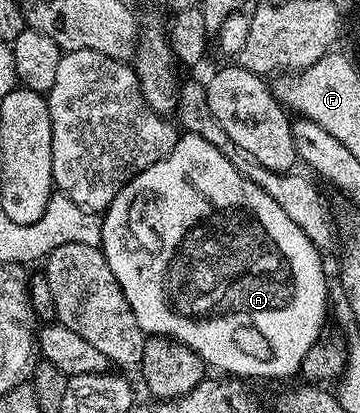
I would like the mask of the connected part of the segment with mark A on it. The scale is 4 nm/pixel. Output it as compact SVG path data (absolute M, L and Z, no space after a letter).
M185 132L178 135L175 146L171 150L171 154L167 154L167 158L163 158L159 162L155 162L155 166L147 166L147 170L143 170L135 178L131 178L131 182L127 182L123 186L123 190L119 190L119 194L115 194L115 198L110 202L109 207L105 209L101 219L101 243L99 245L101 252L105 255L107 266L111 268L111 273L115 276L115 282L122 288L123 296L127 300L128 306L131 308L132 314L135 316L135 322L141 327L142 331L151 336L170 336L172 340L178 340L186 344L191 350L195 350L195 354L199 354L199 358L203 358L203 362L210 369L218 368L218 373L228 374L233 378L250 378L249 376L262 376L265 380L273 380L276 376L297 376L301 371L301 364L307 358L307 354L318 340L322 339L323 331L321 327L325 324L325 311L330 311L331 300L329 304L329 284L325 281L325 268L321 265L322 249L317 248L311 242L311 238L307 238L307 234L303 234L303 230L299 230L299 226L295 226L295 222L291 222L291 218L287 218L287 213L283 211L283 206L279 206L279 202L275 202L275 198L271 198L271 194L267 194L259 186L255 186L255 182L251 182L243 174L239 174L239 170L235 170L225 155L215 146L211 146L211 142L207 142L203 138L199 138L199 134L191 134Z

